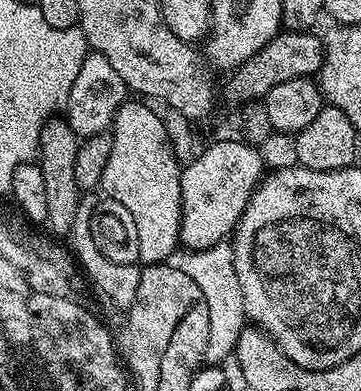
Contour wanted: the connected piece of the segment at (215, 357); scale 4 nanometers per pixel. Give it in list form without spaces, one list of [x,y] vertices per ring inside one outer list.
[[[223,241],[203,251],[190,251],[187,254],[184,270],[204,293],[208,301],[208,349],[205,362],[210,365],[225,364],[225,359],[238,350],[240,333],[247,326],[248,320],[244,309],[244,293],[240,293],[240,277],[236,277],[234,249],[229,242]]]

